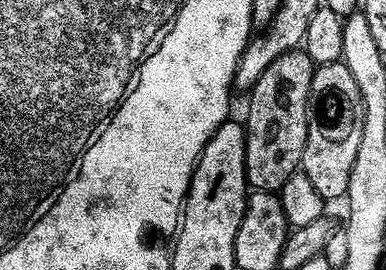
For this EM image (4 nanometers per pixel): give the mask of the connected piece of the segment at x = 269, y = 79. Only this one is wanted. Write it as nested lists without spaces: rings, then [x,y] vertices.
[[[295,48],[279,54],[249,91],[248,112],[244,119],[248,183],[253,189],[279,191],[285,180],[299,171],[303,163],[308,131],[308,98],[315,63],[305,49]]]

